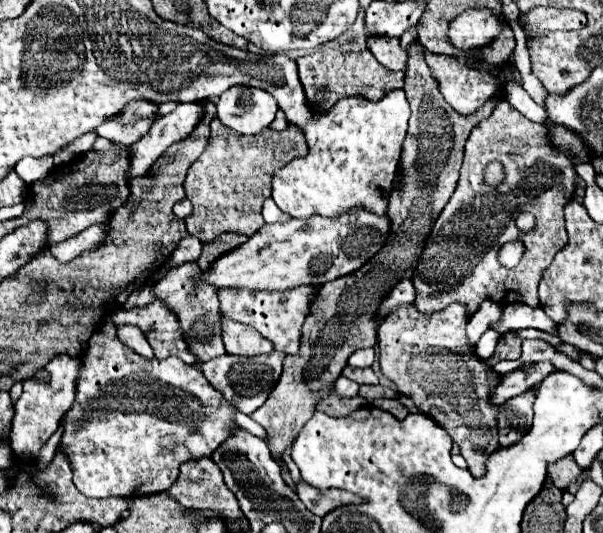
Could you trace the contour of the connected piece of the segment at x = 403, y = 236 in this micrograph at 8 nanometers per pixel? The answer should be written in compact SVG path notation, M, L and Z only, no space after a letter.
M421 43L409 45L407 57L407 75L405 75L405 93L411 105L409 131L403 143L393 191L389 197L389 221L391 231L385 241L385 249L379 251L377 257L371 257L361 269L345 275L337 281L329 281L319 289L319 297L313 303L313 309L303 325L301 349L297 355L285 357L285 369L275 385L269 401L261 405L251 419L261 423L269 435L269 447L273 451L273 459L277 463L283 461L283 451L291 445L305 425L309 417L313 417L315 407L329 397L333 383L341 375L349 355L361 347L373 347L377 343L377 309L381 301L391 293L393 285L401 279L411 279L419 255L429 239L433 221L439 217L441 209L447 205L449 197L455 191L461 161L463 161L463 145L471 133L471 129L487 119L501 97L491 97L481 109L471 115L453 115L451 127L451 107L445 103L445 97L439 91L437 79L431 75L431 69L421 53L425 49Z

